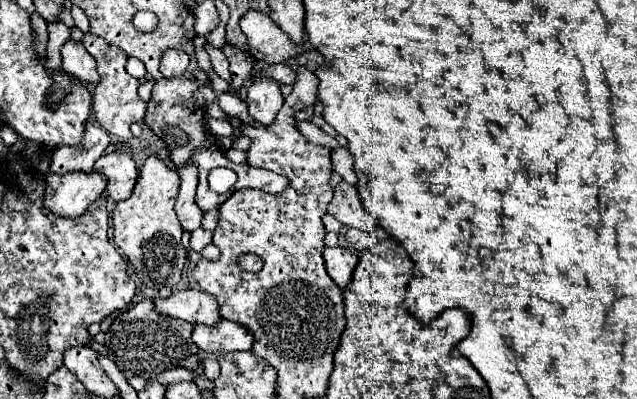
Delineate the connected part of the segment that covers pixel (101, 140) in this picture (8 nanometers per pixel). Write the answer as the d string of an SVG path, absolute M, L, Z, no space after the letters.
M87 124L81 144L59 146L53 152L53 158L49 162L49 172L57 174L91 172L95 158L99 158L99 154L105 152L109 142L111 142L111 138L103 128Z

